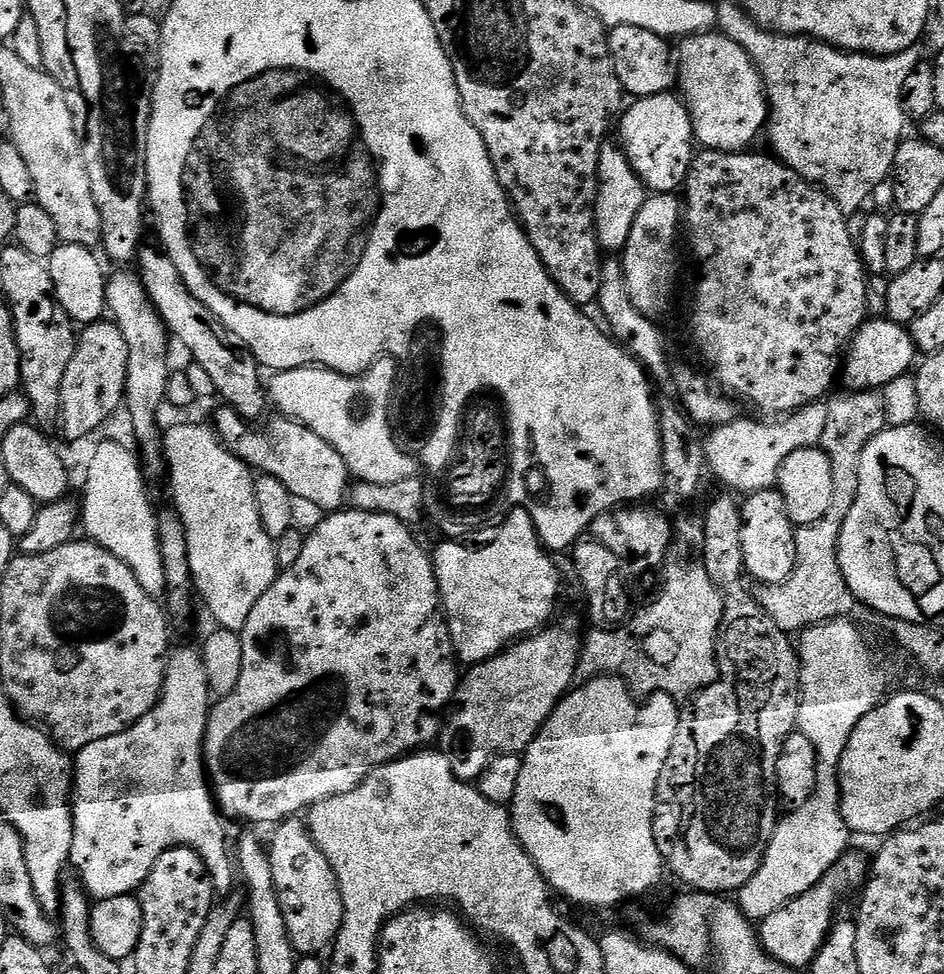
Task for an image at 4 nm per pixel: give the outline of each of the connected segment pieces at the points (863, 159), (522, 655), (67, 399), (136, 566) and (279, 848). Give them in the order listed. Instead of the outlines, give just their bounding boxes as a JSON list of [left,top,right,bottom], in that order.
[[766,36,921,217],[438,620,582,782],[60,318,128,440],[82,440,165,597],[267,818,344,958]]

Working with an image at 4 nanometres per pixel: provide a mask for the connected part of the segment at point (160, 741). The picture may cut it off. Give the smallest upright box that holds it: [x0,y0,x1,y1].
[72,648,238,901]

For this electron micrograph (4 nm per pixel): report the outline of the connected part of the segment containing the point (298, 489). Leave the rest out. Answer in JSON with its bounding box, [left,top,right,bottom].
[216,406,350,514]

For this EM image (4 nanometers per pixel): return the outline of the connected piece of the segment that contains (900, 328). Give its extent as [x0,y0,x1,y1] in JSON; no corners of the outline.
[842,318,918,392]

